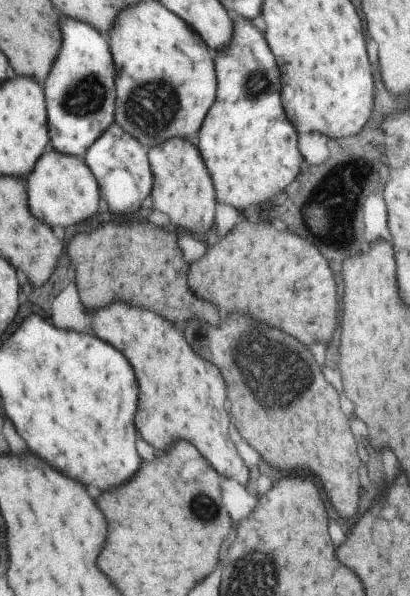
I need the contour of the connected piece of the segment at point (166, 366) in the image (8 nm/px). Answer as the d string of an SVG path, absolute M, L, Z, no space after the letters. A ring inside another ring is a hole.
M120 302L100 308L90 316L96 334L106 338L106 342L114 342L114 346L130 358L128 362L136 372L140 384L136 426L142 438L156 450L168 450L176 440L194 442L194 446L198 446L198 450L214 462L218 474L246 484L248 468L238 456L228 432L231 416L224 408L224 378L216 366L192 352L182 336L182 328L170 324L152 311L138 310L134 305L126 306L126 303Z

